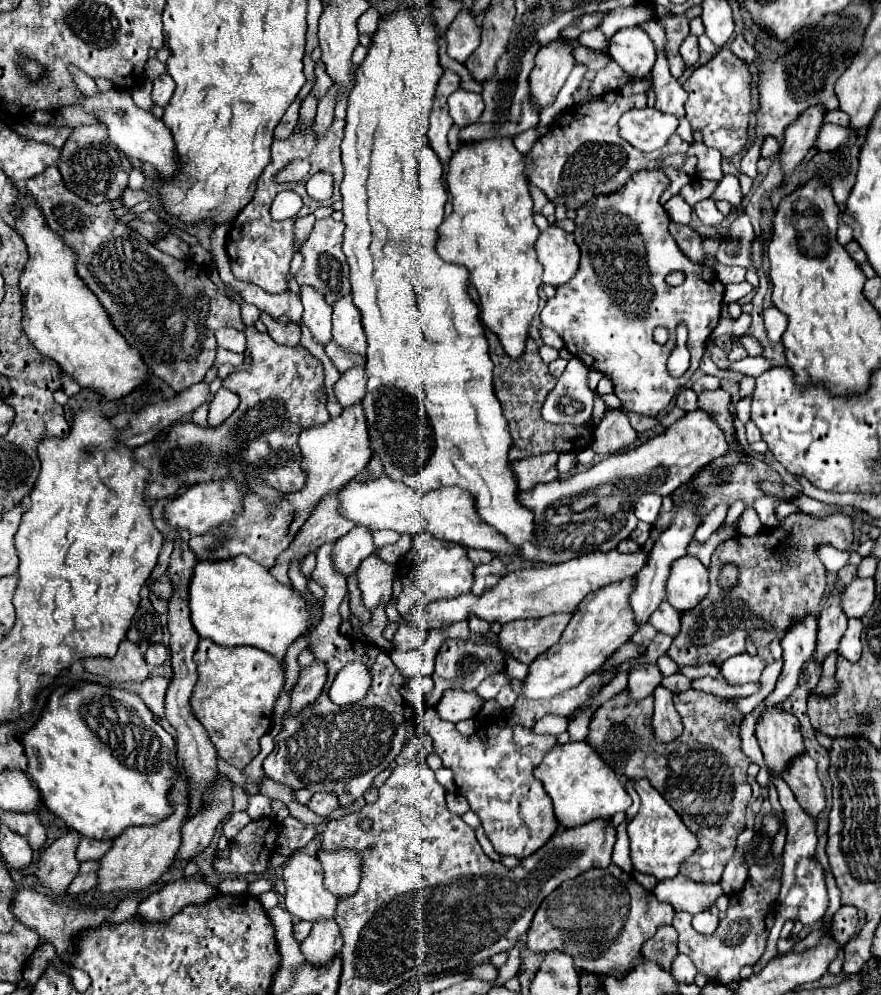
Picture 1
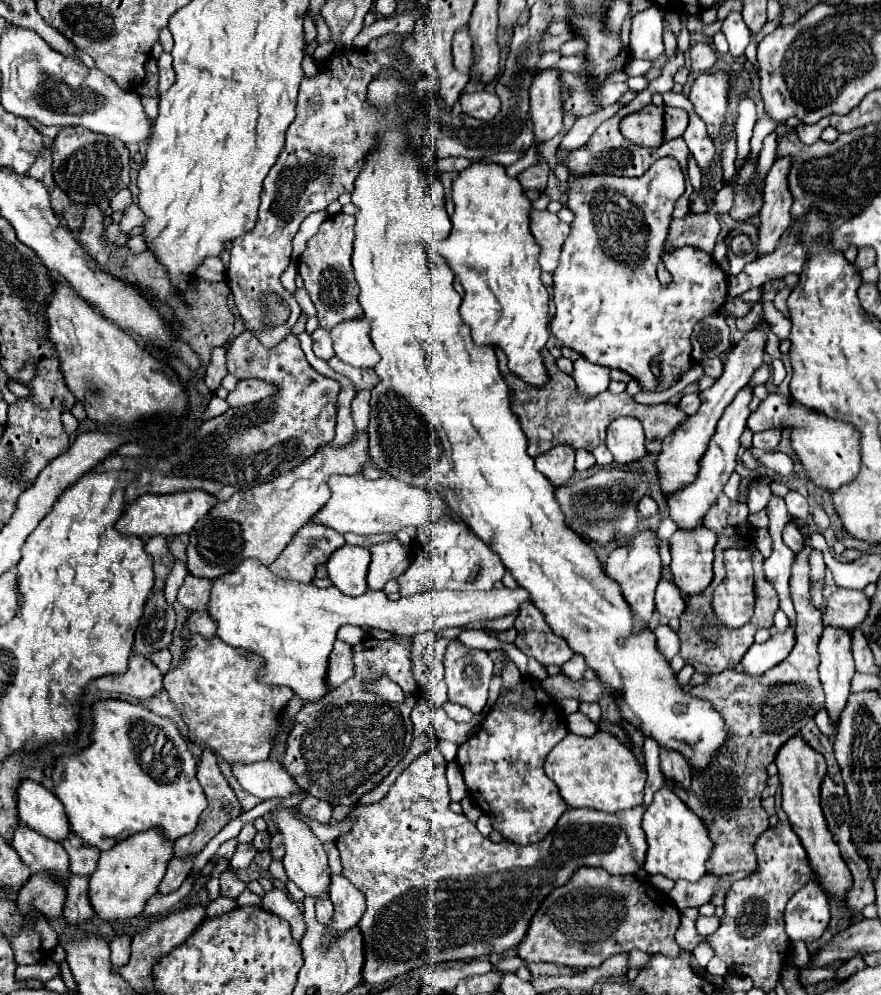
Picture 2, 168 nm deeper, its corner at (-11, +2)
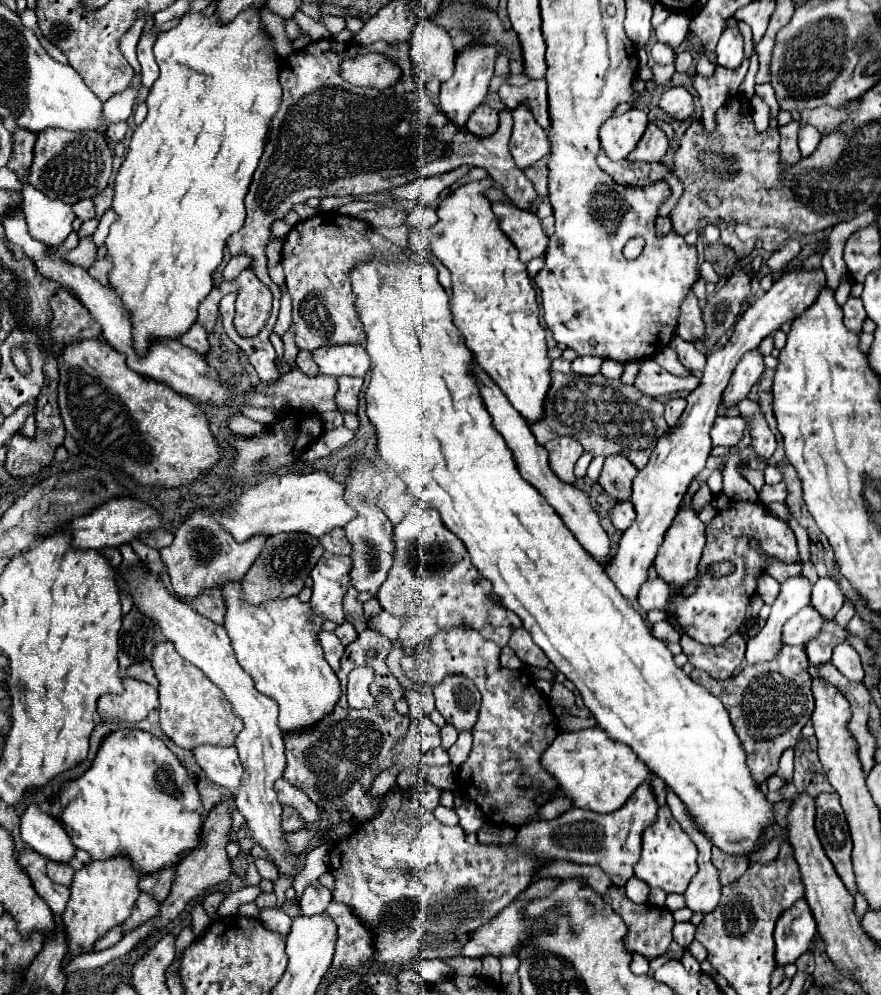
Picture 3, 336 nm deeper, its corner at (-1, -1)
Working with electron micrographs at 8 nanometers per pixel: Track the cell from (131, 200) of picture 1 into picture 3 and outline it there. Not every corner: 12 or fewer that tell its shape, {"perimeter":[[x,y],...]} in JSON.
{"perimeter":[[92,200],[74,204],[76,218],[88,220],[96,216]]}

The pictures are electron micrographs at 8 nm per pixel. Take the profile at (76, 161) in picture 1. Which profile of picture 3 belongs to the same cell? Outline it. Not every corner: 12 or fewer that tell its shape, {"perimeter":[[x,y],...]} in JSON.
{"perimeter":[[100,132],[38,134],[28,182],[76,204],[112,174]]}

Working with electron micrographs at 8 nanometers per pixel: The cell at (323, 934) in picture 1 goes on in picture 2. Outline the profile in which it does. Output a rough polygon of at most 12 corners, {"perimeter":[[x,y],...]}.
{"perimeter":[[330,897],[316,901],[316,919],[328,925],[332,921]]}

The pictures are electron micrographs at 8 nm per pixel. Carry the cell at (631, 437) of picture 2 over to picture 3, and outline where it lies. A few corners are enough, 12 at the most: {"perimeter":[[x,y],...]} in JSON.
{"perimeter":[[626,456],[606,458],[598,482],[628,500],[636,466]]}

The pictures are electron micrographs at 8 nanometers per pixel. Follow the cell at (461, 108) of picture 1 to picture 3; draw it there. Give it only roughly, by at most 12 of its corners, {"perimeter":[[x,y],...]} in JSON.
{"perimeter":[[480,104],[466,128],[478,136],[490,136],[498,128],[498,112]]}

